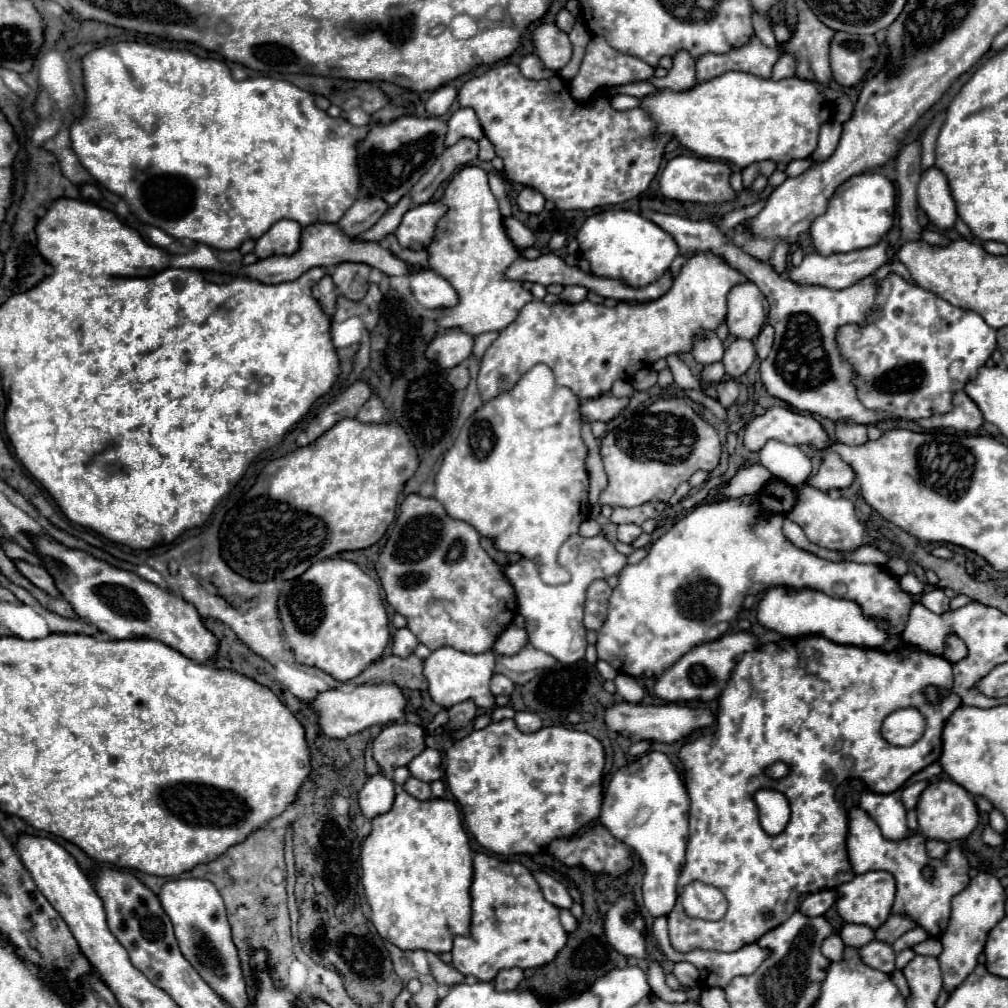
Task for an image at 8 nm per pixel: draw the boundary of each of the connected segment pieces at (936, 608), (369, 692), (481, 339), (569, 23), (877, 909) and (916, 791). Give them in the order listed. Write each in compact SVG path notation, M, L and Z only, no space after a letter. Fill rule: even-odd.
M935 588L935 590L931 590L931 592L923 592L921 598L919 598L919 602L921 602L923 606L927 606L927 608L929 608L931 612L935 612L935 614L943 614L943 612L949 610L951 598L945 596L945 592L943 592L941 588Z
M381 682L381 684L355 686L355 688L351 688L351 694L345 694L343 690L321 692L313 700L313 706L319 712L321 730L331 738L345 738L349 734L363 732L375 724L385 726L389 722L401 720L405 716L407 698L399 686L393 686L391 682Z
M485 332L485 334L479 334L475 338L475 348L473 348L473 354L475 356L483 356L483 352L489 348L489 344L499 336L499 332Z
M561 8L561 10L557 12L557 16L555 16L555 26L557 26L559 30L563 30L563 32L571 32L573 24L575 24L575 16L573 16L567 8Z
M877 870L877 872L865 872L855 876L851 882L841 884L837 888L837 912L839 916L849 922L849 924L865 924L873 930L877 930L881 924L885 924L885 920L891 914L891 906L893 906L893 896L895 896L895 880L889 872L885 870Z
M923 780L923 782L915 782L915 784L909 784L907 788L903 788L901 800L903 800L903 804L905 804L905 808L907 808L907 810L911 810L911 808L915 808L915 806L917 806L919 794L925 790L925 786L927 786L927 782Z

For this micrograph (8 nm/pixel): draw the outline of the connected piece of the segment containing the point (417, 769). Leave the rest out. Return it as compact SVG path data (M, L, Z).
M425 748L419 756L415 756L409 764L407 764L409 772L413 778L421 778L423 782L435 782L443 776L441 770L441 754L433 748Z

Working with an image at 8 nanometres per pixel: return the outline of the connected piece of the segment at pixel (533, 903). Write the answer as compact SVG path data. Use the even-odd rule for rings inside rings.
M489 854L473 858L473 924L471 938L453 940L453 966L481 982L491 982L501 968L535 968L551 962L565 946L567 932L559 922L559 910L547 902L531 872L519 862L503 862Z

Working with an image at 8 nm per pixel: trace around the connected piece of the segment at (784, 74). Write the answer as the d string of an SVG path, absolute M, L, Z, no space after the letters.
M781 54L781 58L777 60L777 64L773 66L773 80L781 80L781 78L789 78L795 76L795 58L791 54Z

